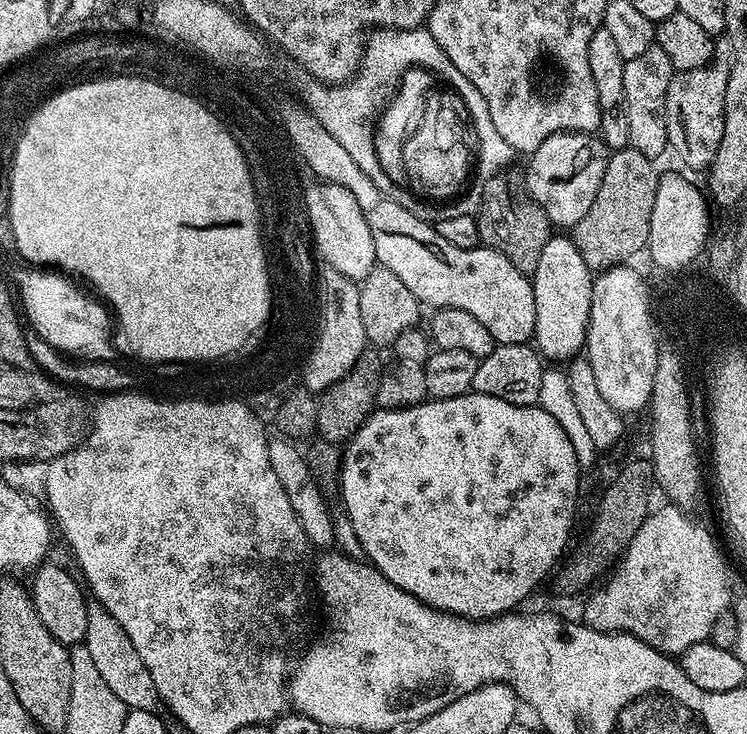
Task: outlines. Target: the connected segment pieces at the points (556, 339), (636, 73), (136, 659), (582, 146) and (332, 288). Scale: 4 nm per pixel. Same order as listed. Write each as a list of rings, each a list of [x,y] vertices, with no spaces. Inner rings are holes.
[[[571,235],[549,236],[530,279],[534,290],[534,344],[541,357],[548,362],[567,362],[579,357],[588,334],[594,272],[582,262]]]
[[[652,44],[650,50],[624,61],[622,79],[626,90],[626,126],[630,147],[642,154],[659,158],[663,152],[669,151],[666,134],[666,90],[670,90],[673,78],[670,58],[665,52]]]
[[[89,601],[87,606],[86,634],[82,647],[89,651],[98,676],[106,683],[118,700],[122,701],[127,709],[153,711],[159,705],[157,688],[149,671],[146,670],[142,658],[139,657],[133,643],[121,626],[108,611],[96,601]]]
[[[559,132],[546,138],[546,142],[542,142],[542,146],[538,146],[538,150],[534,150],[527,160],[528,169],[522,172],[524,191],[534,203],[542,206],[549,224],[560,230],[571,230],[582,220],[586,210],[590,210],[594,194],[598,194],[598,186],[602,186],[606,167],[606,149],[603,143],[595,135],[586,132]]]
[[[324,266],[318,272],[318,312],[324,316],[324,320],[315,329],[316,341],[304,360],[304,376],[302,374],[303,387],[313,394],[319,394],[334,386],[338,378],[342,378],[358,362],[360,355],[364,353],[366,341],[362,330],[362,314],[358,310],[358,294],[360,293],[357,281],[338,274],[338,270]]]

